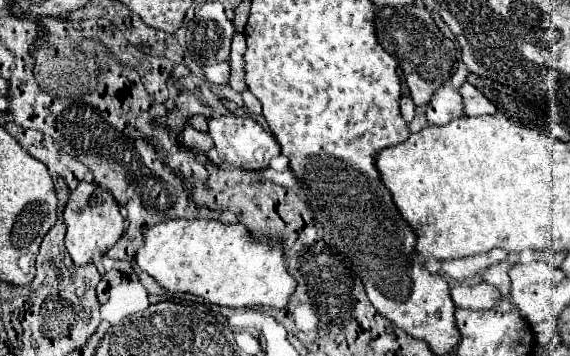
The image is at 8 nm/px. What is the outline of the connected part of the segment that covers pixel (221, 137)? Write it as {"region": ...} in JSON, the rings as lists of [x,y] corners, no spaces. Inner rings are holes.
{"region":[[[226,114],[220,118],[212,118],[208,124],[208,134],[214,140],[214,148],[218,150],[220,158],[236,168],[242,170],[262,170],[268,168],[270,160],[274,156],[280,154],[280,144],[276,142],[276,138],[264,130],[252,116],[234,116],[234,114]]]}

